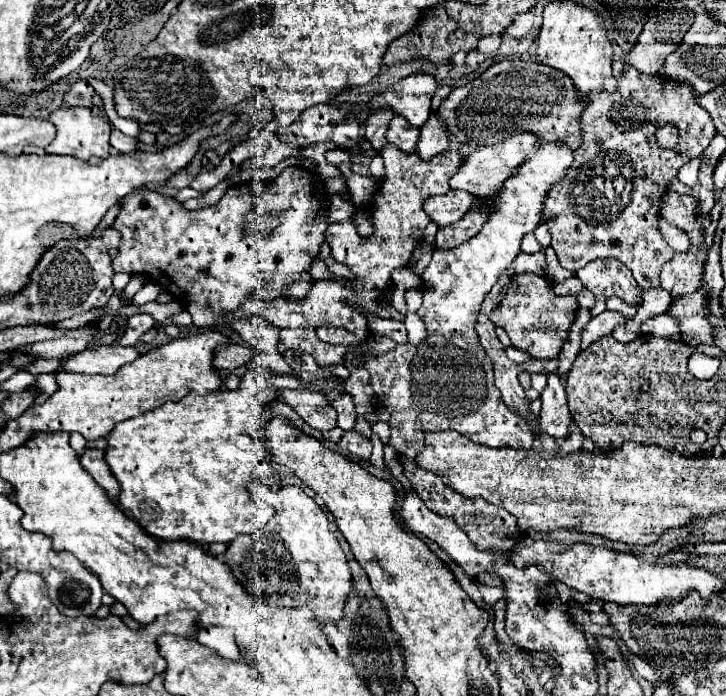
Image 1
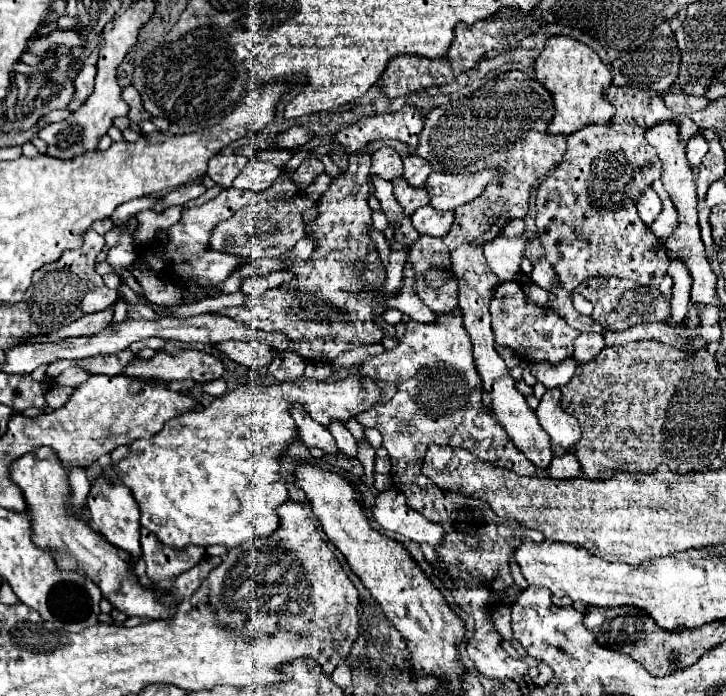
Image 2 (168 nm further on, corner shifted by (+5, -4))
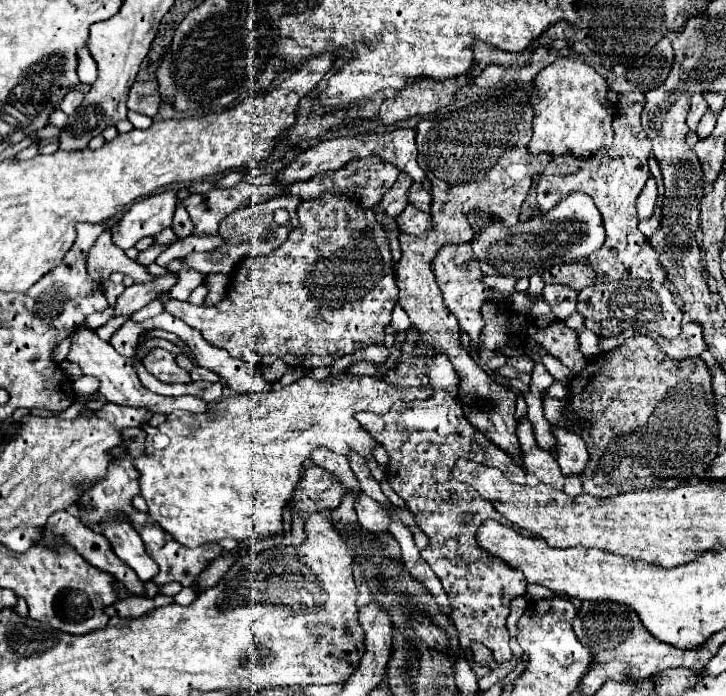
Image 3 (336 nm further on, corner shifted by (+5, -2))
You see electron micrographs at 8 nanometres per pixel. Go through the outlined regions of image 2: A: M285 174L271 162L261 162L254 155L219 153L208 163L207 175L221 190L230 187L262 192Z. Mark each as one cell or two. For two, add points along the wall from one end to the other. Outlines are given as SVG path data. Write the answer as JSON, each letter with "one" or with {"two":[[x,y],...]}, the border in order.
{"A":{"two":[[250,156],[235,176],[231,183],[232,186]]}}

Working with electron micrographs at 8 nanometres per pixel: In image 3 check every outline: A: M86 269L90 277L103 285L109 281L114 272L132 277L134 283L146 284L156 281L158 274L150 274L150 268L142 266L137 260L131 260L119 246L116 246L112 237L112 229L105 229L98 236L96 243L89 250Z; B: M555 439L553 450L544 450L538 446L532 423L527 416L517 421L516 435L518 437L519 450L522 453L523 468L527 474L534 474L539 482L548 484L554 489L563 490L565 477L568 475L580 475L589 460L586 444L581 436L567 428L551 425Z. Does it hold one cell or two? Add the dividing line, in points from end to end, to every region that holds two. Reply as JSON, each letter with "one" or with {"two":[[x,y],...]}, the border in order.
{"A":"one","B":{"two":[[554,450],[557,464],[565,476]]}}

